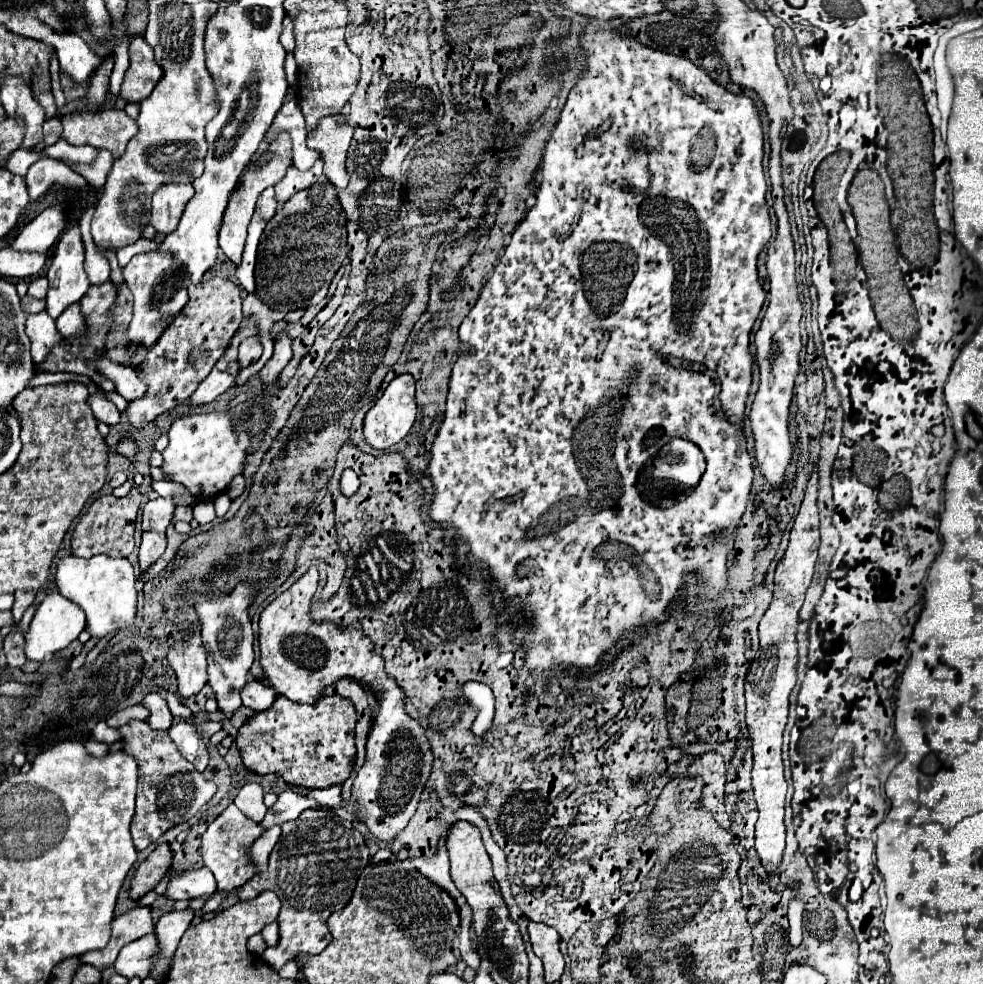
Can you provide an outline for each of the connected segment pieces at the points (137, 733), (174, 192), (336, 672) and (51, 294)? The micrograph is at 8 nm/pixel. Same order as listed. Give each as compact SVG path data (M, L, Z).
M132 720L118 728L124 742L124 752L136 758L138 764L138 794L136 814L132 820L132 838L136 850L144 850L156 842L168 828L190 820L216 792L216 784L204 780L202 774L178 752L168 732L150 728L146 722Z
M164 184L156 188L152 196L150 224L158 234L170 234L178 226L184 206L192 194L192 184Z
M310 566L310 570L296 580L286 592L282 592L280 596L276 596L260 614L260 664L264 668L266 680L270 686L274 686L278 690L278 694L300 702L300 704L314 704L320 696L322 690L330 684L334 684L336 680L348 676L354 678L366 686L372 688L372 692L378 698L378 716L372 724L368 742L366 742L366 762L364 766L358 770L354 784L352 784L352 792L350 792L350 802L354 804L354 812L358 816L358 820L362 824L366 824L366 828L384 842L392 842L410 822L410 818L416 812L416 806L420 802L424 784L430 776L432 770L432 752L428 748L428 740L424 736L424 730L418 726L416 720L412 720L404 708L402 708L402 700L404 700L404 692L396 686L396 682L392 678L386 676L384 672L384 660L374 654L374 646L372 642L362 634L360 624L354 624L350 628L338 628L332 622L314 622L308 612L310 612L310 600L316 592L316 584L318 584L318 568Z
M72 224L70 228L66 228L60 236L60 240L56 242L54 250L52 250L52 260L50 260L50 266L48 266L48 272L46 272L46 278L50 282L50 288L48 288L48 298L46 298L46 312L52 316L52 318L58 318L62 314L62 310L72 304L72 302L78 302L90 282L86 278L86 272L84 272L84 244L82 244L82 238L80 238L80 228L78 224Z

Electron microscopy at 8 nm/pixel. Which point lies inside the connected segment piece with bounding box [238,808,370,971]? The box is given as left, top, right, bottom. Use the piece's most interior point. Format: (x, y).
(314, 866)

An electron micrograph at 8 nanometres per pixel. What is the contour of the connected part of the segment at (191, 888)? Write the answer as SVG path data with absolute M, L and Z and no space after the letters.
M208 868L188 870L170 878L164 894L172 900L192 900L210 898L216 892L216 880Z

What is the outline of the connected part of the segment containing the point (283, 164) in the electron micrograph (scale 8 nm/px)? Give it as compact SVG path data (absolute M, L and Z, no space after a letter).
M282 134L278 140L270 142L268 144L268 150L274 154L272 160L268 160L268 164L260 166L258 170L254 168L248 168L238 184L238 188L234 190L230 202L228 202L228 208L224 212L224 222L222 222L222 228L220 228L218 235L219 247L224 254L232 260L236 265L241 262L242 253L244 250L247 234L248 224L250 224L250 218L252 218L252 212L254 212L254 204L256 204L256 198L258 194L268 188L268 186L274 186L286 172L288 164L292 162L292 150L290 150L290 138L286 134Z

